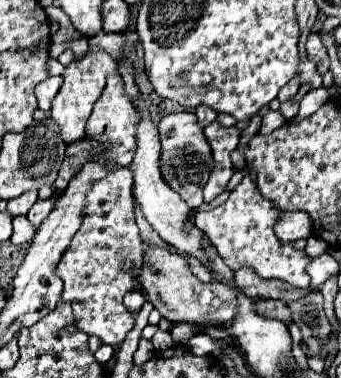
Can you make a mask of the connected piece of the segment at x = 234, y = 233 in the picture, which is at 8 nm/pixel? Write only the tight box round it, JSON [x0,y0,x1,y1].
[195,176,313,288]

